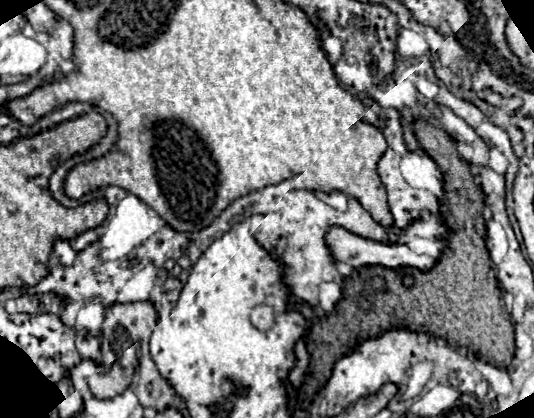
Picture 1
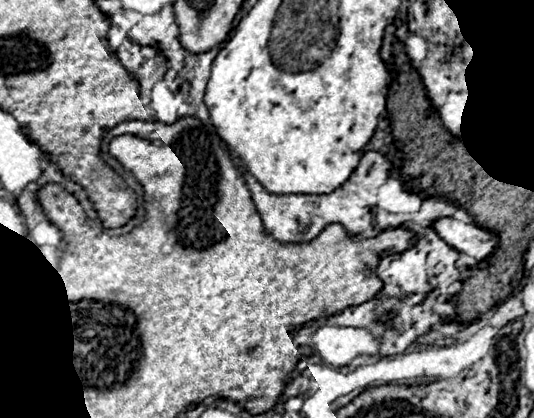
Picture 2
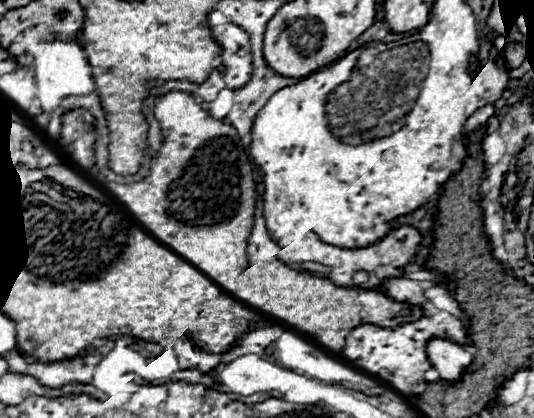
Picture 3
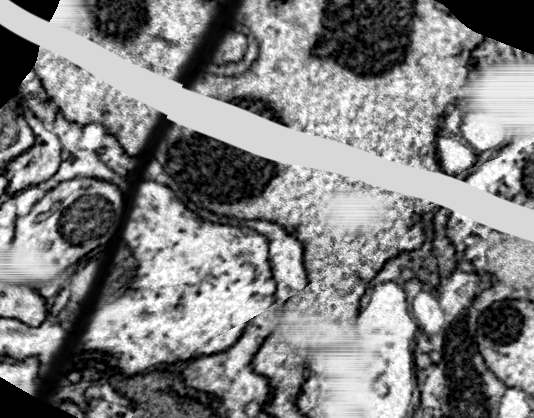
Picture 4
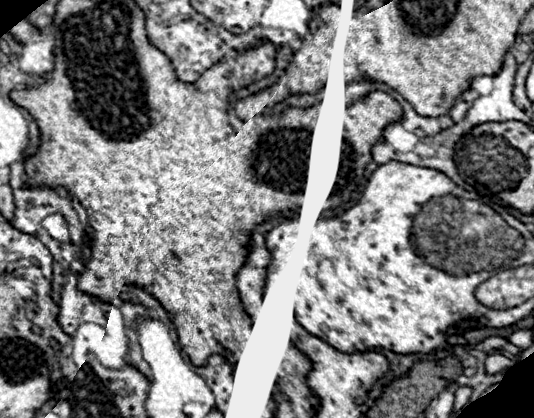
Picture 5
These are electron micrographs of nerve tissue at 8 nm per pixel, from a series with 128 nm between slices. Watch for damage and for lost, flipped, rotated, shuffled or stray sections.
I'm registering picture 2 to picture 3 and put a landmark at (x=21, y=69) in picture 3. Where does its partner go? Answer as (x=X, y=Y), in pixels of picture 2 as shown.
(x=0, y=184)

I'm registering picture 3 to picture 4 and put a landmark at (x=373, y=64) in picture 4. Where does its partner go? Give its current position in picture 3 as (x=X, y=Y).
(x=121, y=266)

